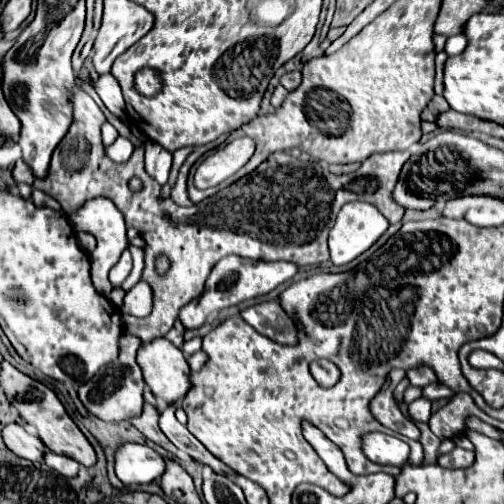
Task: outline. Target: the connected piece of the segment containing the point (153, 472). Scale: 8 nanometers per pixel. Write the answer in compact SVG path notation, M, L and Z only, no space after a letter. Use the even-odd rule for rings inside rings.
M122 444L114 454L114 472L126 486L142 486L158 480L164 460L146 444Z

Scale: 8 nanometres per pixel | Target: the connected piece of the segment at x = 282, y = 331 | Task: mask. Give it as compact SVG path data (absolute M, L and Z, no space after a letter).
M278 300L260 302L240 312L240 316L260 334L280 344L296 344L298 328L294 320L280 308Z

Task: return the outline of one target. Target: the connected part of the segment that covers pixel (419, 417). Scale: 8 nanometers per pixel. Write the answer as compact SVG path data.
M418 398L408 408L410 410L410 418L416 420L416 422L428 422L430 408L432 408L432 402L428 398Z

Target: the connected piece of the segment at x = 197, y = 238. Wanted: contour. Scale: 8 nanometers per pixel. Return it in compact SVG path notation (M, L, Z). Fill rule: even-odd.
M76 90L72 102L74 122L66 138L54 150L48 178L34 180L34 188L56 198L66 214L74 214L74 210L78 210L76 206L82 206L82 202L90 198L110 198L124 214L126 226L134 226L144 238L146 266L142 272L142 280L146 280L154 292L154 308L146 318L122 316L124 330L138 336L142 342L148 342L150 338L160 338L172 328L180 308L202 294L202 288L214 264L228 254L238 254L254 260L288 260L298 264L300 268L318 266L330 260L326 244L328 232L334 226L336 214L344 204L354 200L374 204L388 218L390 224L400 222L404 216L404 206L400 206L392 198L392 190L398 182L404 162L410 158L410 152L372 154L362 162L356 172L342 176L332 174L326 166L302 162L288 152L274 152L252 174L240 178L224 192L206 198L190 208L182 208L170 198L162 198L162 186L146 174L144 144L135 147L126 163L112 162L102 146L102 120L96 120L96 102L84 90ZM80 146L90 146L82 170ZM130 178L140 178L142 188L138 192L130 190ZM230 188L236 188L236 212L230 206ZM158 254L166 254L172 260L168 278L160 278L154 270L154 258Z

